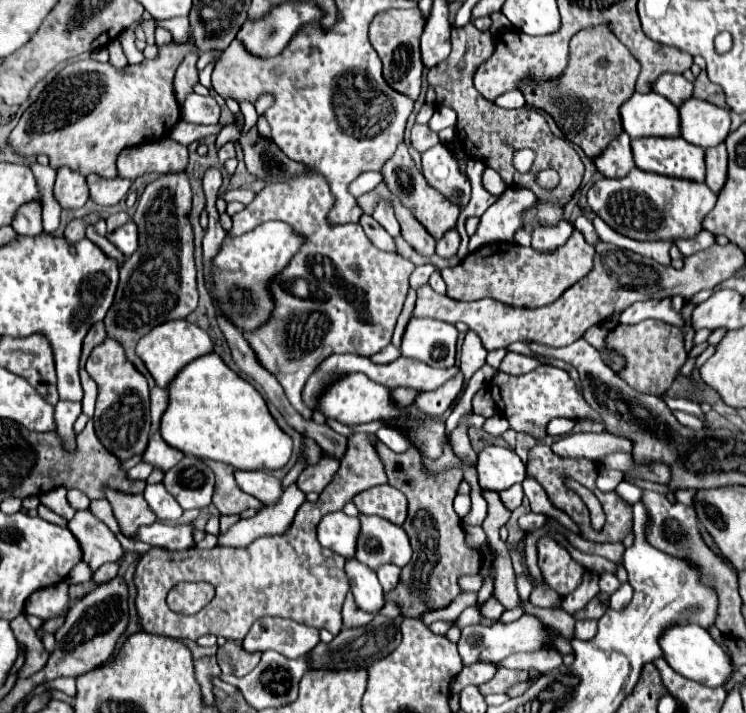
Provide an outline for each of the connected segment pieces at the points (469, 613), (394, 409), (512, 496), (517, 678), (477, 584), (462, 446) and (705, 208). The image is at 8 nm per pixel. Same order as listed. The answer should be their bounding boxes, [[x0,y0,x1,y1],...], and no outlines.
[[452,607,494,629],[318,373,448,461],[500,483,524,511],[480,667,528,695],[460,575,484,593],[450,423,478,465],[588,167,716,241]]

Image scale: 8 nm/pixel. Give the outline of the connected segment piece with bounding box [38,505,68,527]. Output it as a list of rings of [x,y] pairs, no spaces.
[[[40,505],[38,507],[38,515],[44,519],[44,521],[48,521],[48,523],[54,523],[54,525],[58,525],[58,527],[66,527],[66,519],[62,519],[62,517],[58,517],[54,511],[50,511],[48,507],[44,507],[44,505]]]

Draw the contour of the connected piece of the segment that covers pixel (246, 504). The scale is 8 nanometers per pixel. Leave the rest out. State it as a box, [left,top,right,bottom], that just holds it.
[206,461,264,515]

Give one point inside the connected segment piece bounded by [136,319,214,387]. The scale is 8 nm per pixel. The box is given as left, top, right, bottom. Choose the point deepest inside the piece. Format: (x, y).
(176, 343)

